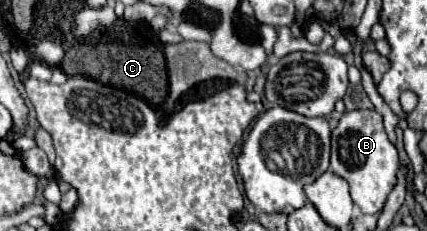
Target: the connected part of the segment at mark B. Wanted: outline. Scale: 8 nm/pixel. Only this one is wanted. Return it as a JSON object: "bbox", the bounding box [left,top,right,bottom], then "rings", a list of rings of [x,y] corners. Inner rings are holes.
{"bbox":[331,110,399,214],"rings":[[[353,110],[341,116],[339,126],[331,134],[331,172],[349,182],[351,198],[363,214],[381,212],[389,192],[397,184],[399,172],[399,154],[387,138],[381,114],[375,110]]]}

